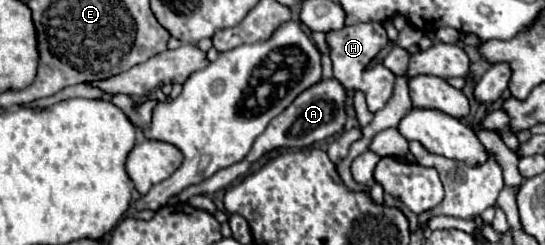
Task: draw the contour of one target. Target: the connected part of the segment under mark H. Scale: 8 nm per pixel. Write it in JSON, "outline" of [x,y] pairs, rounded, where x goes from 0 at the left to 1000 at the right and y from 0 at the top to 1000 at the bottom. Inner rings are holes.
{"outline":[[[655,94],[644,110],[629,110],[622,127],[600,127],[596,167],[604,184],[615,322],[622,322],[629,339],[629,355],[637,355],[644,371],[666,371],[673,396],[677,453],[692,461],[692,429],[710,429],[721,388],[725,306],[710,273],[677,282],[677,257],[688,241],[688,224],[695,224],[699,200],[710,192],[710,176],[714,176],[706,110],[695,94]]]}

